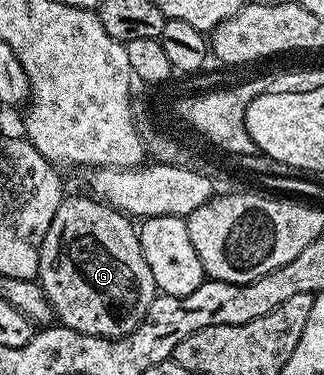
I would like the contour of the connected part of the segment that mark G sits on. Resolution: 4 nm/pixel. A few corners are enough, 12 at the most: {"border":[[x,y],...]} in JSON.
{"border":[[67,195],[36,279],[61,327],[119,338],[156,295],[135,221]]}

